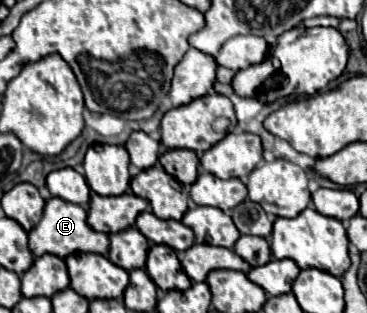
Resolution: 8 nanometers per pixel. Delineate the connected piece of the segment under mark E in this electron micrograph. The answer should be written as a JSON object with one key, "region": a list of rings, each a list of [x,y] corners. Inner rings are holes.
{"region":[[[50,198],[44,206],[44,216],[40,220],[40,224],[30,230],[28,234],[28,246],[32,250],[32,254],[38,258],[42,254],[54,254],[58,258],[66,258],[70,254],[76,252],[94,252],[94,254],[102,254],[108,256],[110,250],[110,238],[102,232],[94,232],[88,222],[86,222],[86,210],[78,204],[66,202],[62,198]]]}

